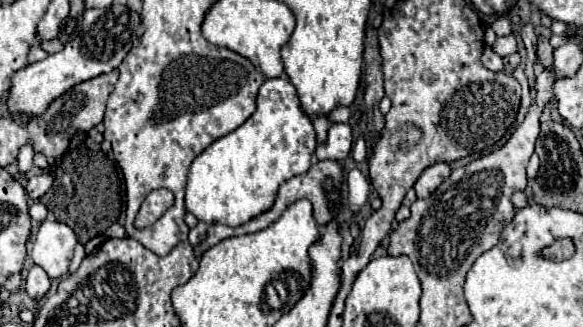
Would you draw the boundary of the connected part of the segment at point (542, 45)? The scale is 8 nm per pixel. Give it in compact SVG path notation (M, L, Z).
M539 37L537 41L537 63L545 67L553 67L553 47L549 45L549 39L547 37Z

